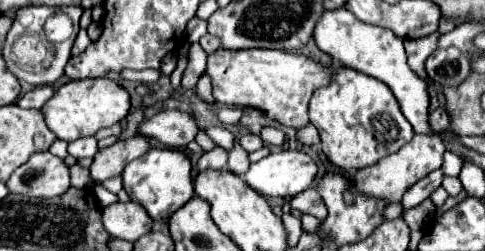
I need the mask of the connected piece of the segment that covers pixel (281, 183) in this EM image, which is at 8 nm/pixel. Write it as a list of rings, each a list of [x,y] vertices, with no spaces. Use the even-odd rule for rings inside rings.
[[[281,150],[251,164],[245,182],[263,196],[297,196],[317,176],[317,164],[299,150]]]

